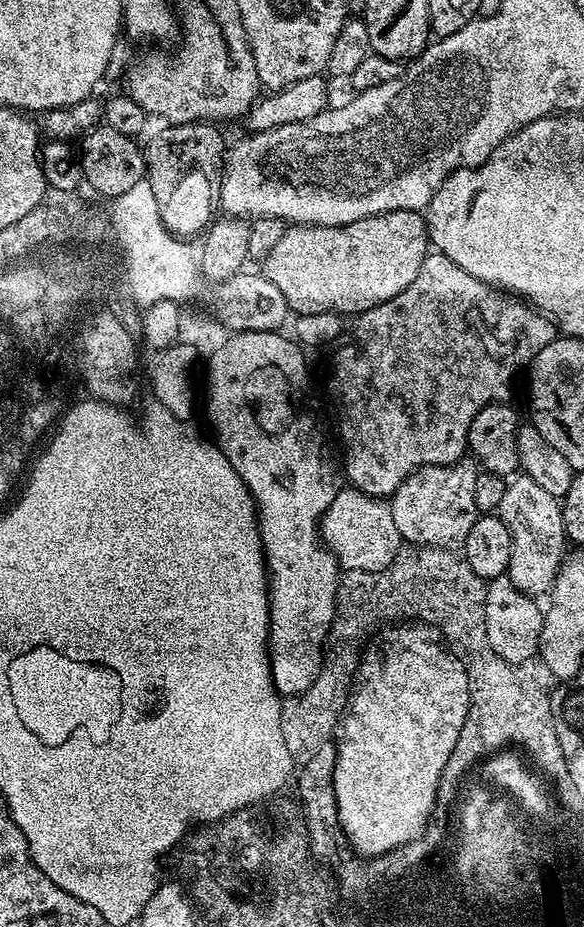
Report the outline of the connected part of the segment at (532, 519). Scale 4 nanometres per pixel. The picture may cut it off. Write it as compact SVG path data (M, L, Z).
M516 474L508 480L498 515L509 528L510 538L513 539L506 576L515 587L536 591L540 597L550 593L560 564L566 557L564 544L566 545L568 536L563 526L561 501L543 486L538 486L534 478Z

